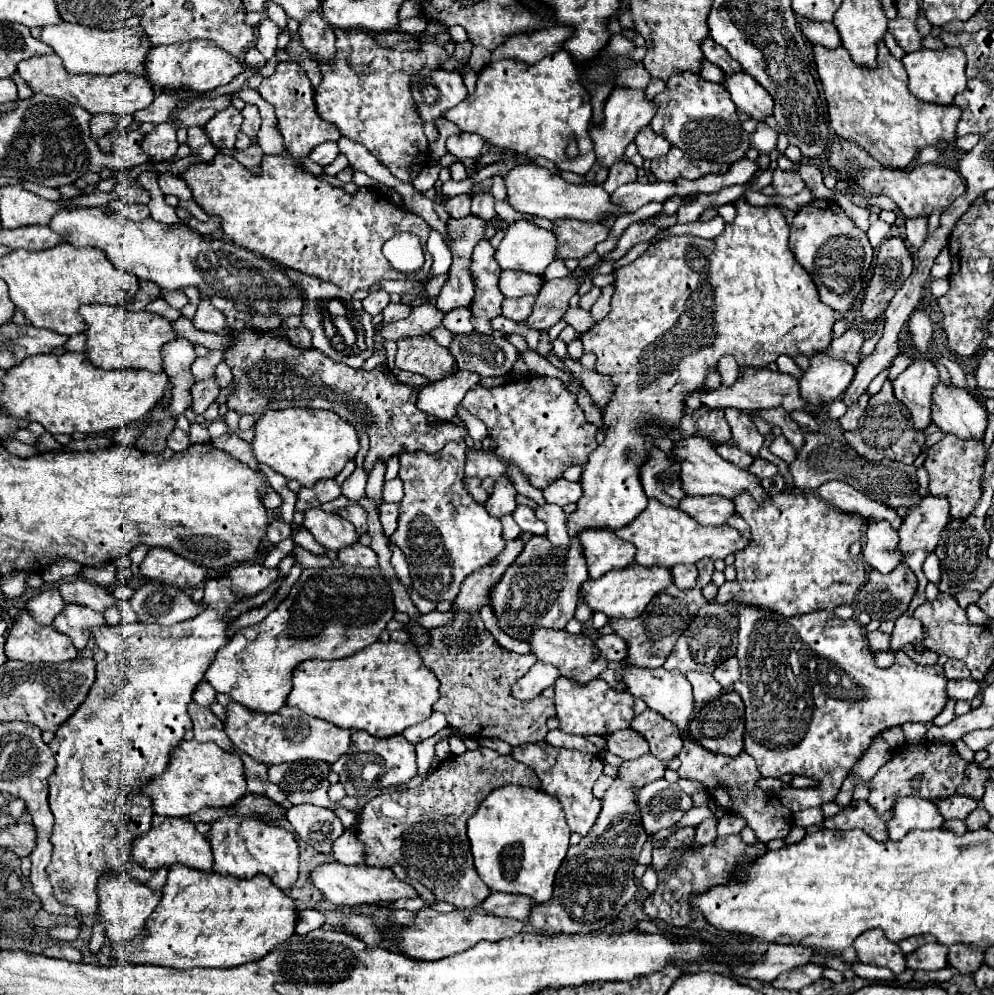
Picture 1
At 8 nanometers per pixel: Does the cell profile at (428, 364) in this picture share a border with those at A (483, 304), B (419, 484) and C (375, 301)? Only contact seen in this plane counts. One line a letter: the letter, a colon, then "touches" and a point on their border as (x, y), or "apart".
A: apart
B: apart
C: apart

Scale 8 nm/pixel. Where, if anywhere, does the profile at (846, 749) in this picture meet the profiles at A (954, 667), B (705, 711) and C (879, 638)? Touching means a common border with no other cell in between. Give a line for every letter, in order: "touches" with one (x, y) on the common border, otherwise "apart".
A: touches (944, 673)
B: touches (743, 717)
C: touches (868, 644)

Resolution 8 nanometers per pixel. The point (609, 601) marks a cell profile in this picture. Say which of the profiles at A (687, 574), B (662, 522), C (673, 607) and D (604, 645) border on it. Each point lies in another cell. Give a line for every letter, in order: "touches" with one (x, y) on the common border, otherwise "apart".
A: touches (671, 576)
B: touches (651, 567)
C: touches (645, 606)
D: apart

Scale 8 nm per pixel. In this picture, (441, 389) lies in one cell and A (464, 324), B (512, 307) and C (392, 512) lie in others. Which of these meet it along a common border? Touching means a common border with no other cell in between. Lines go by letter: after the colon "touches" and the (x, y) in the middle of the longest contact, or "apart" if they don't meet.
A: apart
B: apart
C: apart

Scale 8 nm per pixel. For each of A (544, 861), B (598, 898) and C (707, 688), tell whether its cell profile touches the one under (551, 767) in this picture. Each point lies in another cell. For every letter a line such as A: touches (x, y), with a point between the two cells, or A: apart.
A: touches (561, 807)
B: touches (596, 819)
C: apart

